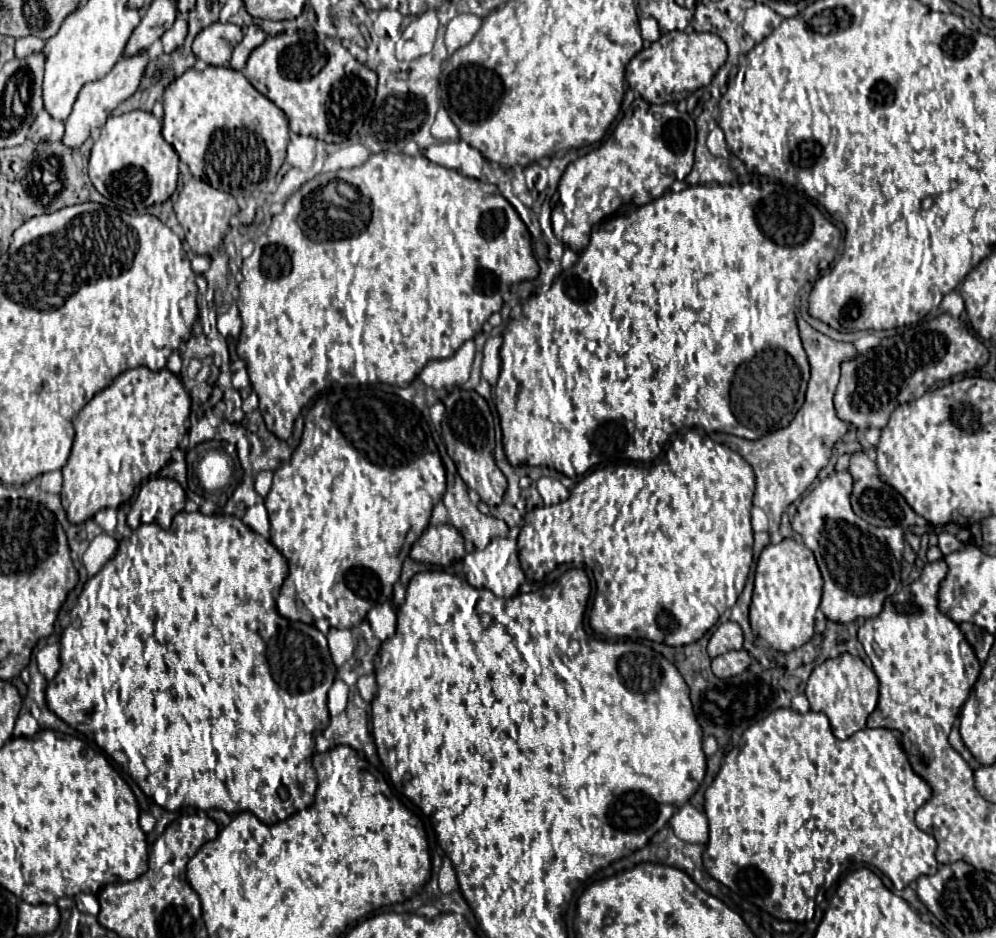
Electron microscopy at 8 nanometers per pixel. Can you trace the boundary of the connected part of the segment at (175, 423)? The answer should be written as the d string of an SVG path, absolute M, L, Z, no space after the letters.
M138 367L124 371L106 389L94 395L92 401L84 405L74 423L74 445L68 463L62 467L64 487L62 487L62 507L70 523L80 525L94 517L100 509L120 507L130 501L136 486L147 482L152 473L158 473L170 459L170 453L178 447L178 441L186 435L186 421L190 415L190 395L182 387L180 379L162 369L152 373L148 367Z

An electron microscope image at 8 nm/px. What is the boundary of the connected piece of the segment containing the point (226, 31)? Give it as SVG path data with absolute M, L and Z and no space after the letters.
M212 23L200 31L192 43L192 51L206 65L226 65L234 47L242 41L242 29L234 23Z

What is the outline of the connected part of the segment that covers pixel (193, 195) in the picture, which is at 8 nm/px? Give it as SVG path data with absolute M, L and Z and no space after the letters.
M192 177L188 183L184 183L184 187L178 195L178 201L174 203L174 213L178 217L180 227L184 229L186 243L190 245L190 249L198 255L212 255L212 253L216 253L218 245L222 243L224 233L230 227L228 225L230 217L234 213L238 213L238 205L230 193L218 191L218 189L210 187L208 183Z

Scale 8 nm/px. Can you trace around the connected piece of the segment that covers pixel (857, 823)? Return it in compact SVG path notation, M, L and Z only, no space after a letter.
M776 709L772 711L768 717L764 717L762 721L754 723L752 727L748 727L742 735L742 741L736 749L732 749L726 757L724 763L718 771L718 775L714 777L712 785L706 789L706 803L704 803L704 811L706 817L710 821L710 839L706 843L706 851L702 855L704 859L704 869L710 873L710 877L714 877L716 881L720 881L722 885L726 885L730 891L734 891L736 895L744 897L746 901L754 903L756 907L768 911L770 915L782 919L782 921L804 921L808 917L810 911L810 903L812 909L825 901L824 875L826 875L826 867L832 873L832 877L838 877L840 874L841 864L845 859L854 859L856 862L868 863L878 867L886 877L892 879L894 887L900 891L904 889L908 883L916 881L920 875L934 875L936 873L936 839L924 831L920 831L914 823L914 813L918 807L922 807L928 799L930 799L932 791L930 785L914 773L914 769L910 767L910 761L906 759L906 753L902 751L900 745L900 735L898 731L890 731L890 729L862 729L858 733L854 733L852 737L848 737L846 741L840 741L834 737L828 717L824 713L796 713L792 709Z

